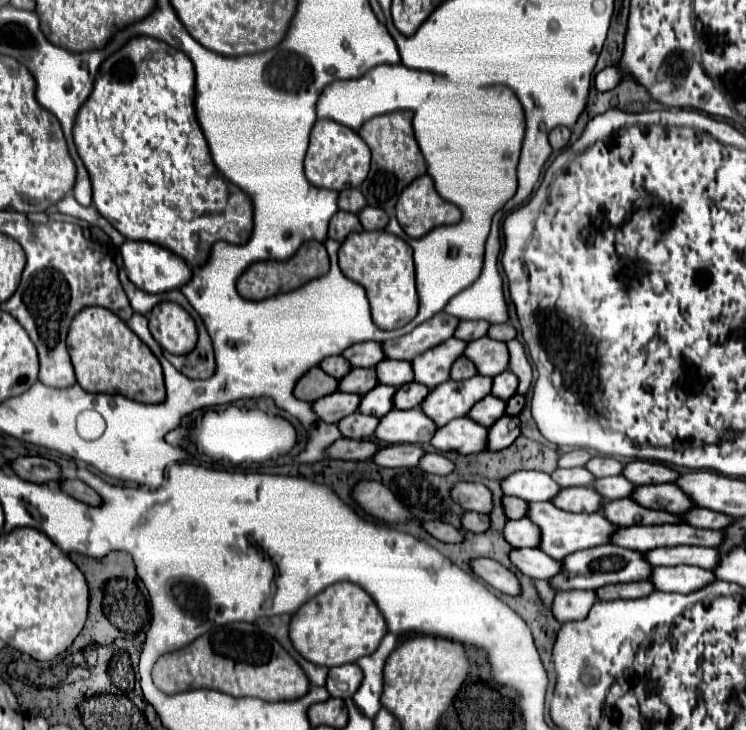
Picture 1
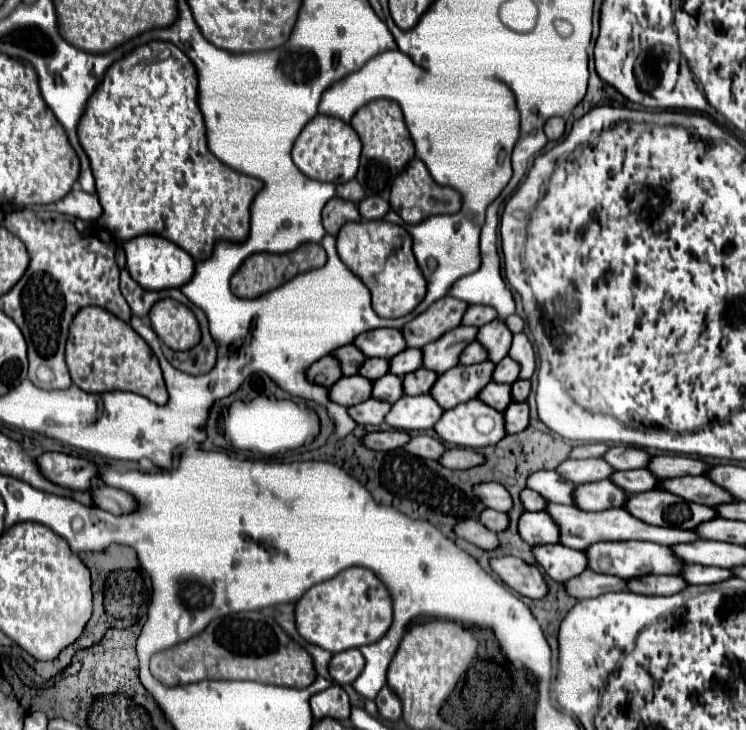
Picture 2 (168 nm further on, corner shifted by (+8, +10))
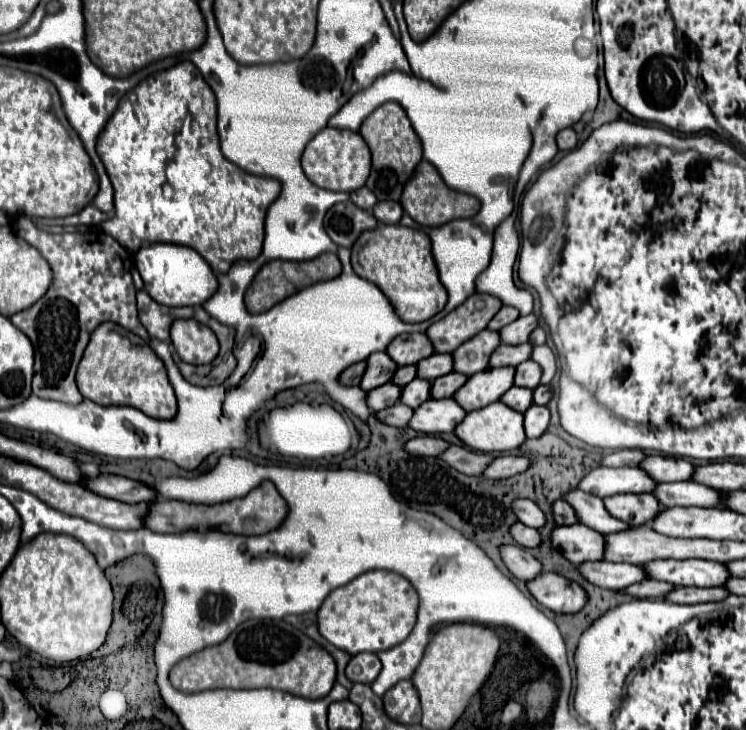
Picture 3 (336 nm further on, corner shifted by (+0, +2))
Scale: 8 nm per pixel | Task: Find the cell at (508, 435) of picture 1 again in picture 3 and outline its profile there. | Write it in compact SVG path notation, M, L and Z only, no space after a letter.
M531 405L525 413L525 433L529 439L537 439L545 433L547 425L549 425L549 409L547 407L539 407L539 405Z

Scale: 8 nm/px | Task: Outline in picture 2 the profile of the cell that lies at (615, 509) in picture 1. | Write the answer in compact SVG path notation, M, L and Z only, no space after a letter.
M663 489L631 495L625 509L649 525L677 529L695 529L697 525L717 517L715 507L685 501L683 497Z

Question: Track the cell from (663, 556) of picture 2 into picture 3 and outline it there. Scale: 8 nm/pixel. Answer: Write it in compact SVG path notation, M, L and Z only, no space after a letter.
M685 559L685 561L651 561L645 565L649 579L665 581L675 587L695 585L695 587L721 587L729 573L723 563L705 559Z

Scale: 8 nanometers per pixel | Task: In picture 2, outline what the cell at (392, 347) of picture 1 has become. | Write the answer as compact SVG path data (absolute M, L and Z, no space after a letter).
M443 297L441 301L435 301L425 313L421 313L403 327L407 345L421 349L427 343L439 339L443 333L451 331L461 323L467 307L469 303L455 297Z

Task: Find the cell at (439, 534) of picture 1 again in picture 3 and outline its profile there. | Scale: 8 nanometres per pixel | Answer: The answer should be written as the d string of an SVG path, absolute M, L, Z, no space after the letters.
M501 545L499 553L501 553L505 567L521 581L529 581L537 573L543 571L541 563L527 549L523 549L519 545Z

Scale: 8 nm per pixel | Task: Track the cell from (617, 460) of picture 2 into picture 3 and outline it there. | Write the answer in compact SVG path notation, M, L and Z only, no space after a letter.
M647 455L641 461L639 469L645 469L655 481L689 481L693 475L693 465L679 457L663 457L663 455Z

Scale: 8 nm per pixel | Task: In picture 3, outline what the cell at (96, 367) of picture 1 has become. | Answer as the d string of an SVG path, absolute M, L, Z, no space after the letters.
M105 321L93 333L77 367L77 387L85 399L99 405L131 405L155 419L173 419L177 401L163 361L135 333Z

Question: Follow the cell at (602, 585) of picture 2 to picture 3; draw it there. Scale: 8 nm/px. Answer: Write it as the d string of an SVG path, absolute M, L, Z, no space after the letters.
M645 579L637 585L629 585L629 589L621 589L621 593L627 593L631 597L639 597L639 599L657 599L657 597L663 597L663 593L667 593L669 589L673 589L671 583L663 583L663 581L651 581L651 579Z

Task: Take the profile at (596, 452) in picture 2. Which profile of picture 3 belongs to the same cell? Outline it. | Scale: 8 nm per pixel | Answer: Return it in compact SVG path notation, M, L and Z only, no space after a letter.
M623 449L623 451L615 451L609 453L601 459L603 467L635 467L639 461L645 459L643 451L637 449Z

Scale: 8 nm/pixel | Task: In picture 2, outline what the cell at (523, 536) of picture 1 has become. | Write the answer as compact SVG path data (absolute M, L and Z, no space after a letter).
M525 513L519 521L519 533L529 545L555 545L559 543L559 527L549 513Z

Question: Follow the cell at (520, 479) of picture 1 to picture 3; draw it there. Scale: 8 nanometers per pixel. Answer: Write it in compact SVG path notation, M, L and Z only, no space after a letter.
M569 489L569 493L565 493L563 499L567 499L573 505L573 509L577 509L577 519L581 523L589 525L591 529L597 529L599 533L613 533L629 527L627 523L611 517L605 511L603 501L599 497L589 495L581 489Z

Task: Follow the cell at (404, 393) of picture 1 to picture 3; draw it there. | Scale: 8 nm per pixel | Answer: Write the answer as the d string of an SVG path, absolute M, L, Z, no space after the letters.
M447 373L445 377L437 377L431 383L431 397L433 399L443 399L443 397L453 397L453 393L467 381L465 375L461 373Z

